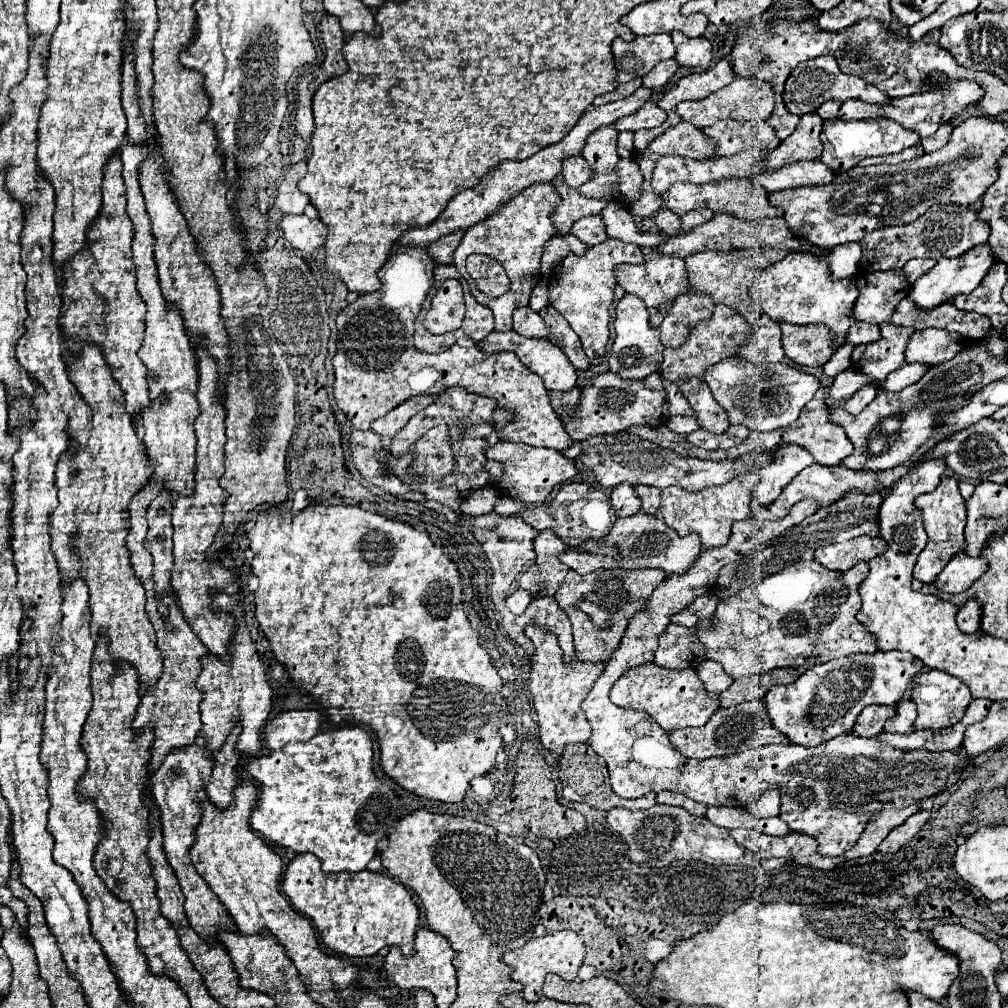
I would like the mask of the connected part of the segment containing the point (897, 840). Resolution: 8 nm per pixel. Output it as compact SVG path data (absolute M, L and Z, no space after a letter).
M919 810L917 814L913 814L911 818L907 818L901 826L893 828L891 834L879 844L879 850L885 852L885 854L899 852L901 848L905 848L921 832L921 828L929 822L929 818L931 818L931 812Z

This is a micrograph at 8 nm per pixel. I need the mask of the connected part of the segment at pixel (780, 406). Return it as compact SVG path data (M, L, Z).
M739 356L725 358L705 370L705 382L713 398L725 408L731 424L743 424L749 430L775 430L785 428L799 418L799 412L815 396L819 380L789 364L763 364L755 366Z

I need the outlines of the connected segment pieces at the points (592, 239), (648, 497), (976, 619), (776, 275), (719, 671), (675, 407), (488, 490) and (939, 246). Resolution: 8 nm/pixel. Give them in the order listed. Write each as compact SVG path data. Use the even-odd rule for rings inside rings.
M583 216L573 222L569 232L577 236L581 242L585 242L587 246L595 246L607 238L601 216Z
M635 486L635 494L641 500L641 510L647 514L657 514L659 510L659 490L653 486Z
M969 598L957 612L957 626L965 634L975 634L981 626L981 604L975 598Z
M793 252L783 260L767 266L759 274L751 296L753 302L771 320L787 324L825 324L841 342L849 326L855 324L855 320L851 318L851 306L855 304L859 290L853 276L847 280L831 280L827 276L827 264L823 264L823 260L811 254Z
M705 660L699 668L697 668L697 674L701 678L701 682L705 684L705 688L709 692L723 692L729 688L729 676L725 674L725 670L715 664L713 660Z
M663 380L663 388L669 394L669 412L671 412L671 416L679 416L679 414L681 416L693 416L695 414L695 412L691 412L687 398L679 392L679 388L673 382Z
M485 486L477 492L473 492L469 498L463 500L461 504L461 512L465 516L479 516L479 514L489 514L495 506L495 502L499 500L499 494L495 492L493 486Z
M933 204L919 220L905 226L879 228L869 232L863 242L863 272L875 270L899 270L913 258L957 258L971 250L977 244L985 244L989 238L989 228L985 220L979 220L979 212L973 206L957 206L957 204Z

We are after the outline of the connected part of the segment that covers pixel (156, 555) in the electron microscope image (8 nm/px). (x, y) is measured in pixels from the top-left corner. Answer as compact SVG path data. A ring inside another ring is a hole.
M159 492L159 496L151 502L151 508L147 510L147 520L149 520L149 532L145 538L145 548L153 556L153 568L155 568L155 580L157 588L161 594L169 594L175 598L173 588L169 586L169 574L171 574L171 564L173 564L173 544L171 544L171 494L169 492Z

